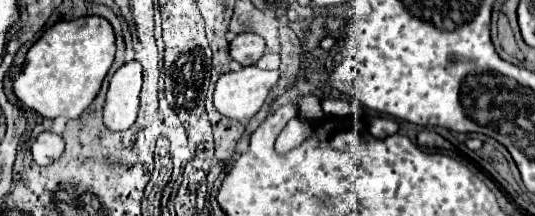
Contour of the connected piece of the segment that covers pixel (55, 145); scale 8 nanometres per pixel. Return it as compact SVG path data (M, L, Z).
M54 132L38 134L38 138L32 144L32 156L40 166L48 166L56 162L62 156L62 152L64 152L64 140L60 134Z

